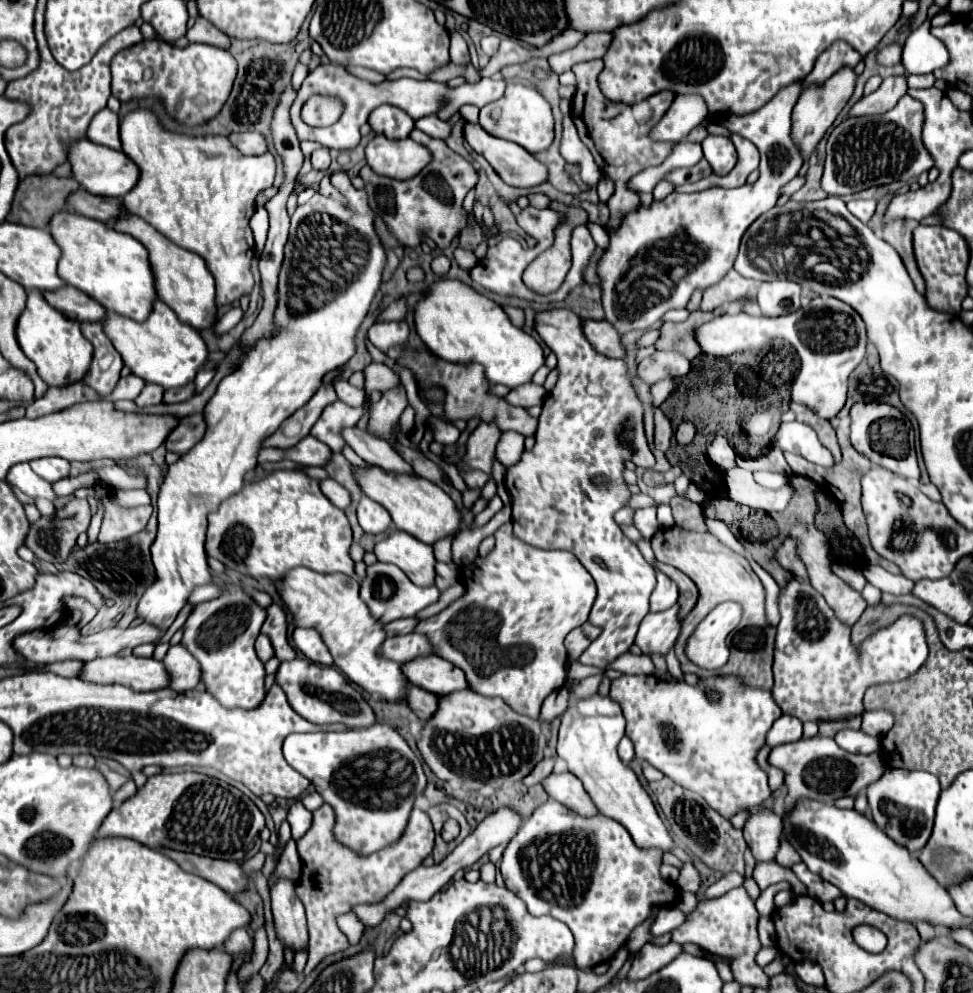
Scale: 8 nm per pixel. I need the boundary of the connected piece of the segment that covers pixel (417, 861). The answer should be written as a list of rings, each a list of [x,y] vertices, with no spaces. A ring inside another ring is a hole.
[[[324,804],[314,812],[310,830],[296,842],[298,854],[302,858],[302,876],[296,884],[296,894],[306,908],[310,932],[310,956],[306,964],[308,974],[324,956],[346,950],[350,946],[346,936],[336,926],[336,916],[348,912],[358,904],[378,904],[380,900],[384,900],[384,896],[388,896],[408,872],[420,866],[434,848],[432,822],[428,814],[418,808],[412,810],[408,828],[404,828],[404,836],[400,836],[396,844],[390,844],[388,848],[382,848],[380,852],[372,852],[368,856],[350,852],[352,848],[340,844],[332,834],[334,824],[336,814],[332,812],[332,806]]]

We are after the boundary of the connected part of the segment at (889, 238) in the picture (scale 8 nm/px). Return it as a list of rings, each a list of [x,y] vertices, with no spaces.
[[[894,220],[894,222],[884,226],[882,238],[890,246],[896,248],[896,252],[900,254],[900,258],[902,258],[902,262],[904,262],[904,266],[906,266],[906,270],[908,270],[914,286],[916,286],[916,290],[920,294],[924,294],[926,292],[926,282],[924,282],[924,278],[922,278],[922,274],[920,274],[920,270],[916,266],[914,250],[912,250],[912,232],[914,232],[916,226],[918,226],[916,220]]]

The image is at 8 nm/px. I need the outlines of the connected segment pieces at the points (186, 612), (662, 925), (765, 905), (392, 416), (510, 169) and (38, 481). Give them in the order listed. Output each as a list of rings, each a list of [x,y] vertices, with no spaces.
[[[188,604],[180,611],[176,620],[169,627],[168,634],[166,634],[166,638],[164,638],[164,640],[161,640],[160,643],[169,643],[169,641],[170,641],[171,637],[174,635],[174,633],[184,625],[184,623],[186,622],[186,619],[191,614],[194,607],[195,607],[194,604]]]
[[[662,908],[656,916],[656,920],[650,924],[650,934],[652,936],[662,936],[672,932],[674,928],[678,928],[684,922],[684,912],[680,912],[680,908]]]
[[[780,882],[776,884],[776,886],[766,888],[766,890],[760,894],[760,898],[756,900],[756,910],[760,912],[760,916],[768,916],[768,914],[772,914],[772,910],[774,910],[774,896],[776,896],[776,892],[791,889],[792,887],[788,882]]]
[[[398,384],[392,390],[382,392],[380,402],[376,402],[372,406],[370,430],[374,434],[378,434],[378,438],[384,438],[388,442],[396,442],[396,438],[392,436],[392,426],[398,422],[406,404],[408,404],[408,400],[406,400],[406,390],[402,384]]]
[[[466,124],[464,136],[470,142],[470,146],[492,164],[492,168],[496,170],[496,174],[506,184],[518,186],[518,188],[534,188],[534,186],[540,186],[540,184],[544,184],[548,180],[548,168],[540,160],[536,160],[536,156],[530,154],[526,148],[522,148],[522,146],[518,146],[514,142],[506,142],[502,138],[494,138],[492,134],[488,134],[478,124]]]
[[[28,462],[24,464],[16,464],[10,468],[8,476],[6,476],[6,482],[18,490],[22,490],[24,494],[28,494],[30,498],[46,498],[50,502],[58,500],[56,492],[52,490],[52,484],[42,480],[40,476],[36,476],[30,468]]]

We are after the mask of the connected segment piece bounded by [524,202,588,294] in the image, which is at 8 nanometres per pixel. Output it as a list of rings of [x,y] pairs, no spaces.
[[[552,202],[550,208],[556,208],[556,210],[560,208],[560,212],[568,212],[566,214],[568,220],[562,224],[562,228],[558,228],[552,247],[540,254],[524,271],[524,284],[540,294],[554,292],[564,282],[564,278],[570,270],[570,262],[572,262],[572,258],[570,258],[570,228],[572,228],[572,224],[588,222],[586,212],[582,208],[564,206],[558,202]]]

